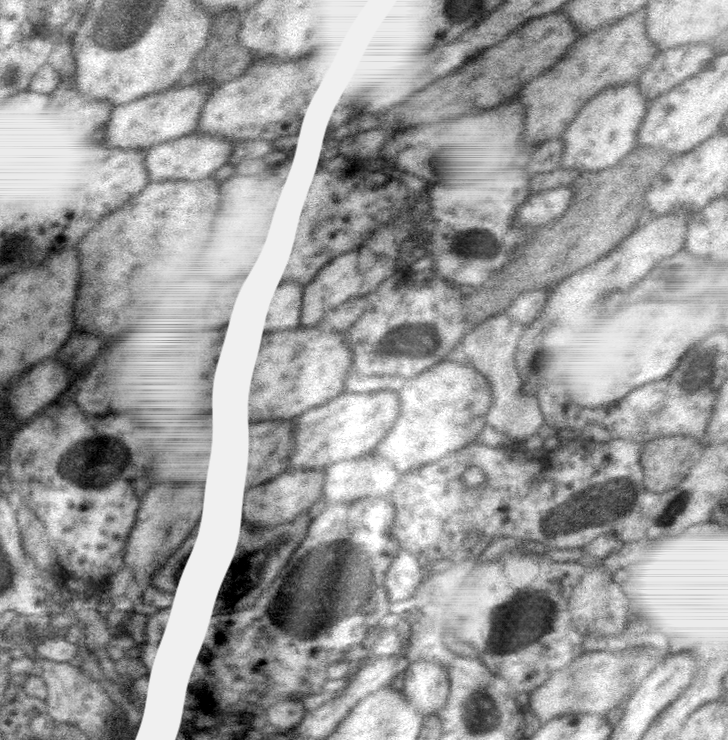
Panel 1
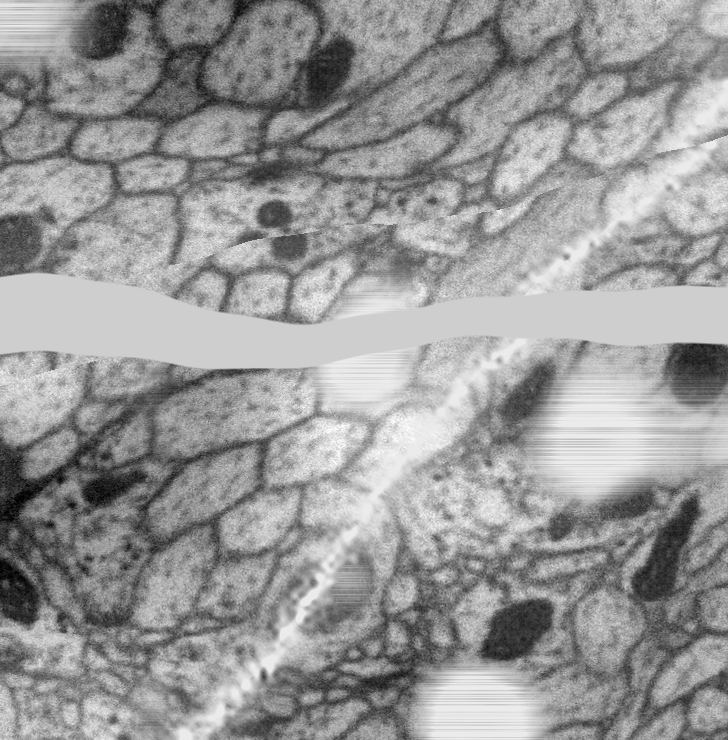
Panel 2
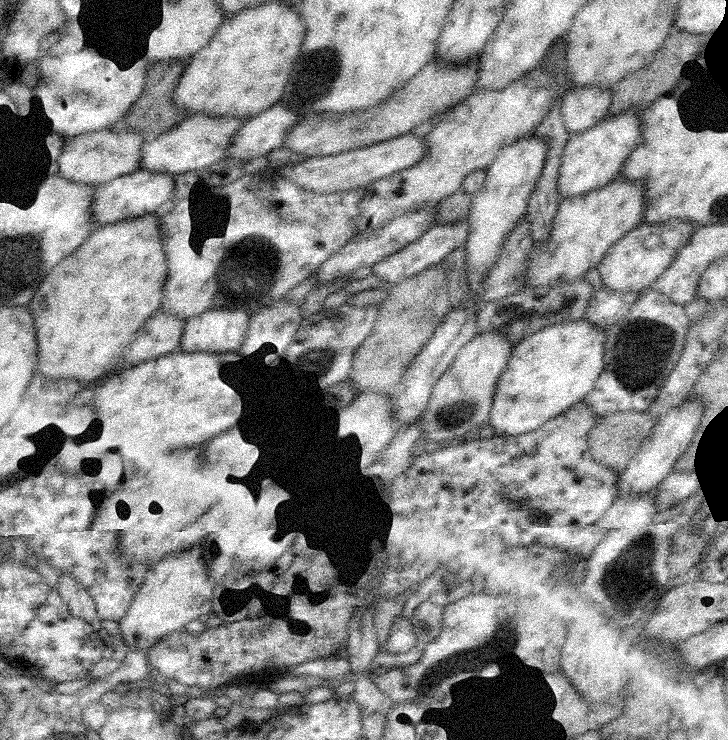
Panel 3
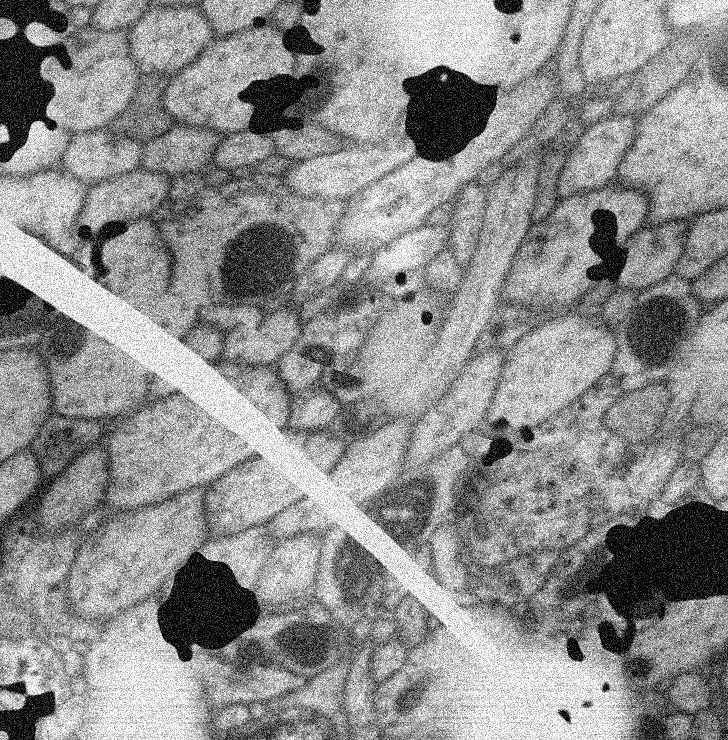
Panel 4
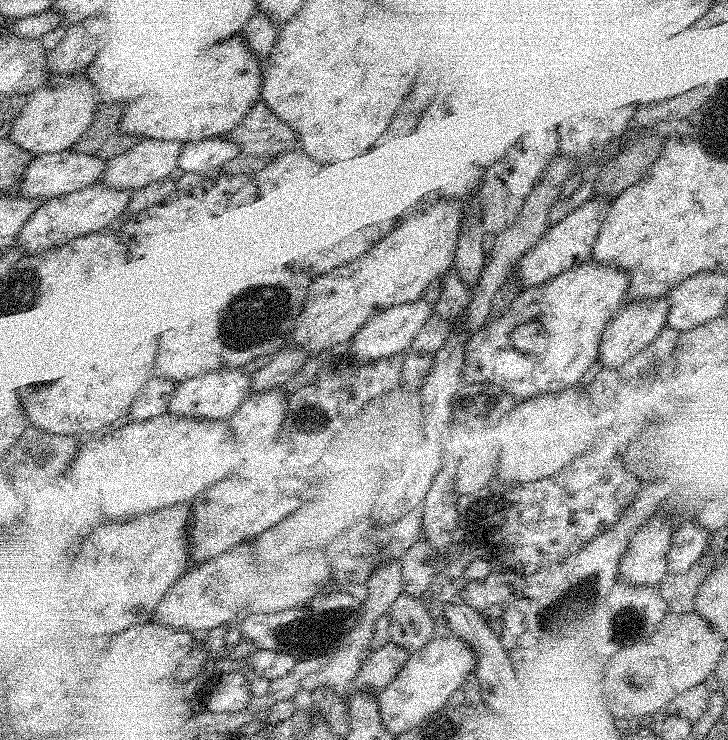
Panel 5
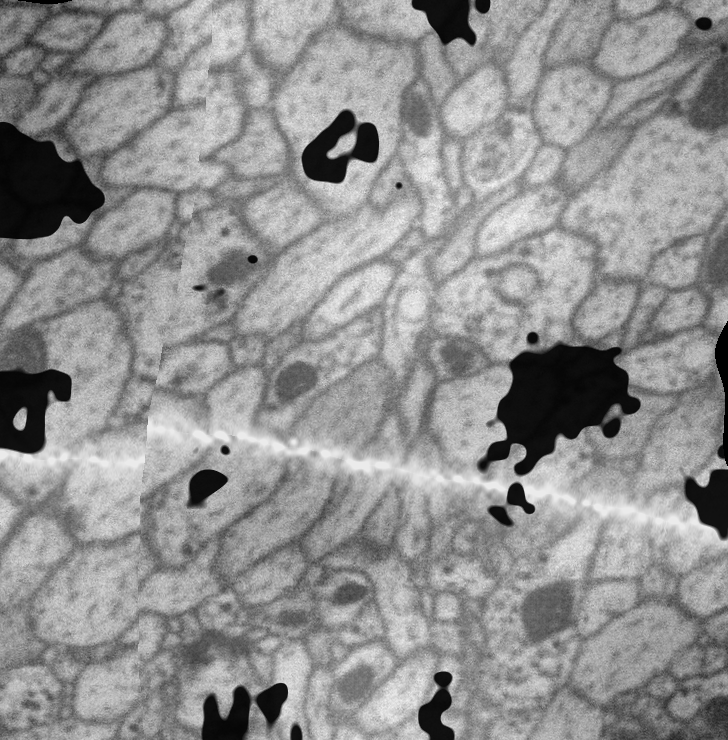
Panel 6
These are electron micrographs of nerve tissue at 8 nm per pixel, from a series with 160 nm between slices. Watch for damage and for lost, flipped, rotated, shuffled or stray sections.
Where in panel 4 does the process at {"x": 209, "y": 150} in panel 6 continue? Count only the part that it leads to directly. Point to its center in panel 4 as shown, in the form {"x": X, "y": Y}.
{"x": 238, "y": 83}

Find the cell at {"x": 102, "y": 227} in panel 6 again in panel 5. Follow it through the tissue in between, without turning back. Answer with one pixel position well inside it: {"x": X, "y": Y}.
{"x": 151, "y": 160}

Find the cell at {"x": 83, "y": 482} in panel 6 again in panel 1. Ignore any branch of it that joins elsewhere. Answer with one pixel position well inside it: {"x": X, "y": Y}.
{"x": 279, "y": 375}

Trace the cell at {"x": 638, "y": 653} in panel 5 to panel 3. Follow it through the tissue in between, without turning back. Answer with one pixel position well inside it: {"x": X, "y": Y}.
{"x": 689, "y": 609}

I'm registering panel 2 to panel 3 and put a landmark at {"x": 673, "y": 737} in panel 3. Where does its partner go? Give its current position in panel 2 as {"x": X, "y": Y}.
{"x": 677, "y": 732}

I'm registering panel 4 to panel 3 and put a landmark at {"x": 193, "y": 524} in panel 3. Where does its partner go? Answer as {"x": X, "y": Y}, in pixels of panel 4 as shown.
{"x": 205, "y": 540}

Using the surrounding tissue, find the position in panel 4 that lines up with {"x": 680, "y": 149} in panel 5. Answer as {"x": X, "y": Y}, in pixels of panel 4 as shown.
{"x": 685, "y": 93}

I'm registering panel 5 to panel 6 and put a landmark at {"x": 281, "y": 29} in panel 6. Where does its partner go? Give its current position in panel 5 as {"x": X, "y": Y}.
{"x": 266, "y": 23}

